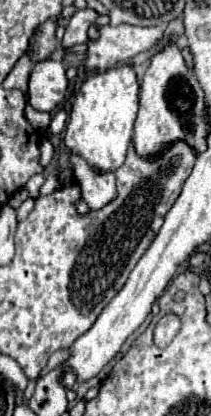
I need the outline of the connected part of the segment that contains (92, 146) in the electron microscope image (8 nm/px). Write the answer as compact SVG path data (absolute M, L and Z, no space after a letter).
M120 64L106 70L104 74L88 78L76 94L66 124L64 144L68 152L82 156L100 174L112 172L122 166L126 150L132 142L132 128L138 112L138 88L138 78L130 64Z

